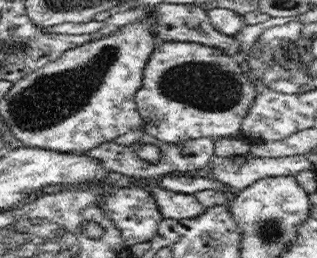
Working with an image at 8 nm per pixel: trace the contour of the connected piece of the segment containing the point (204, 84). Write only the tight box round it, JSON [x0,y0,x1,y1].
[135,40,256,143]

